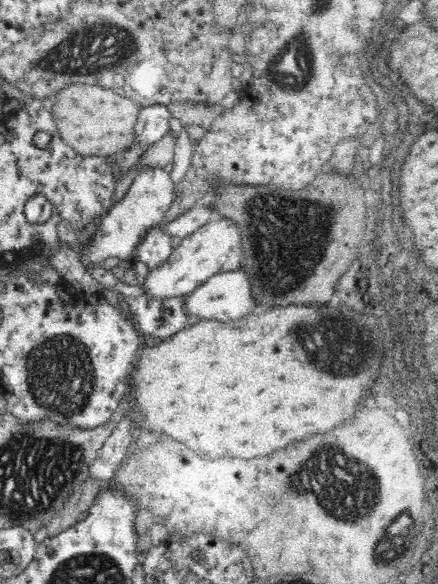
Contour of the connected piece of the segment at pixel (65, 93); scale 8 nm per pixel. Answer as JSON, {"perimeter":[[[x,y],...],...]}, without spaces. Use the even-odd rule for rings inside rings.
{"perimeter":[[[75,83],[60,89],[55,95],[54,121],[62,139],[82,155],[112,155],[117,151],[130,151],[152,145],[152,141],[141,141],[137,123],[141,103],[108,87]]]}

